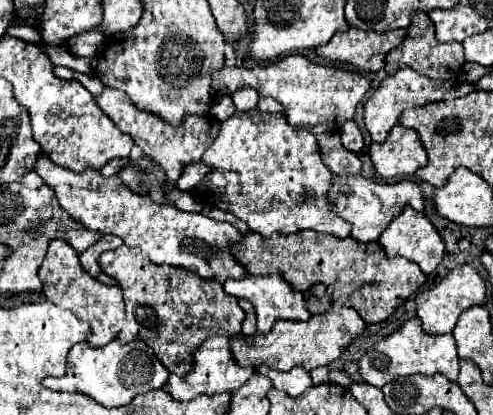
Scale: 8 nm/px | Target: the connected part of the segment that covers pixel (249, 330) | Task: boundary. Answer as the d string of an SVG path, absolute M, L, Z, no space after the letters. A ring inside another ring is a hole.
M239 300L239 306L245 310L245 322L243 322L243 334L245 336L253 336L257 332L257 326L255 326L255 308L251 302L247 300Z

